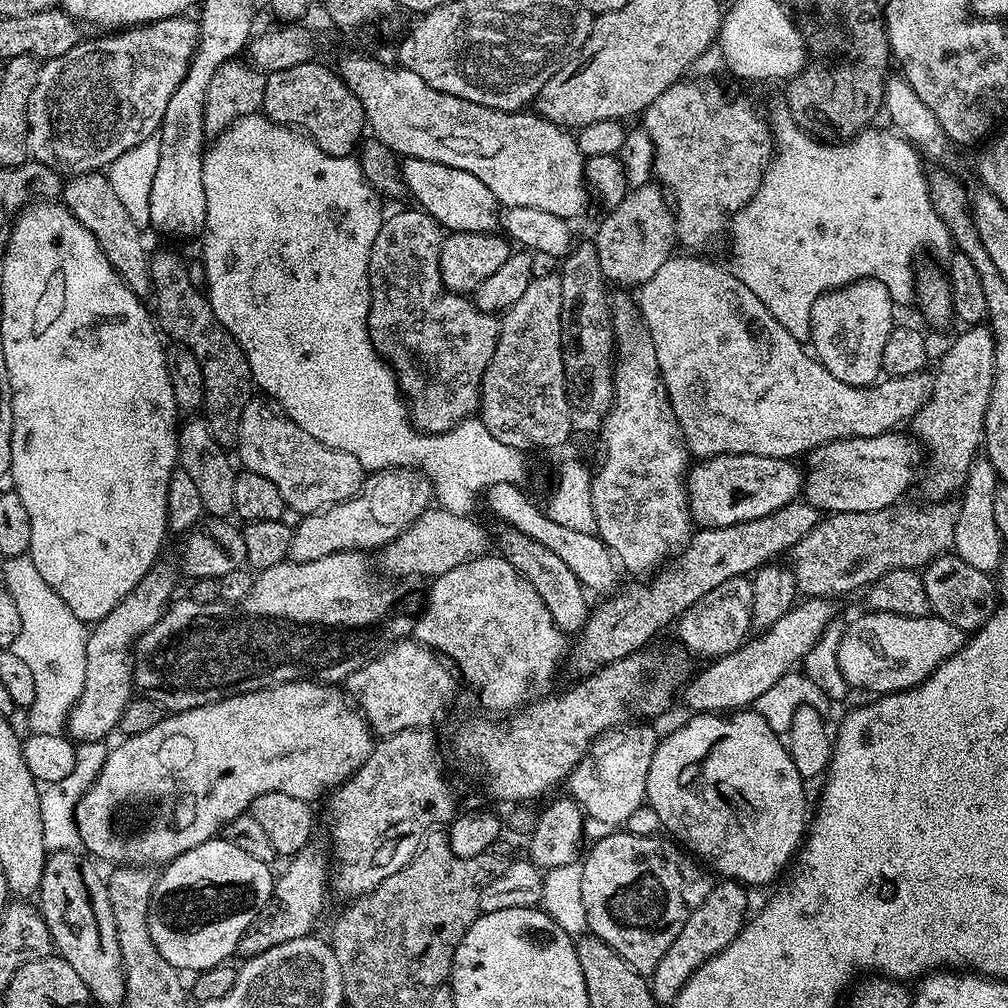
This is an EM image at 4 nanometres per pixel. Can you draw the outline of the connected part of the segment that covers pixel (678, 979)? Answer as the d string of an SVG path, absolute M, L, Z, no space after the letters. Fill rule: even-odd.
M721 879L713 883L710 894L690 918L686 918L686 926L682 926L682 934L674 938L670 950L658 962L658 966L650 973L652 997L657 1005L668 1006L675 1000L688 979L704 965L711 956L717 956L741 932L746 923L748 912L749 889L738 880Z

